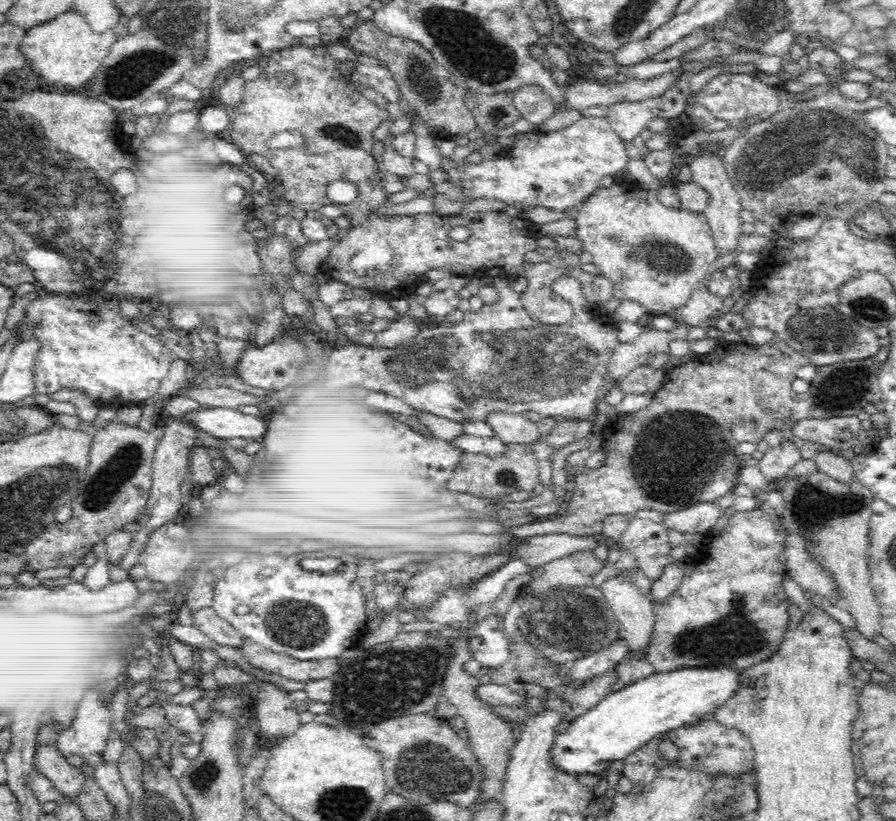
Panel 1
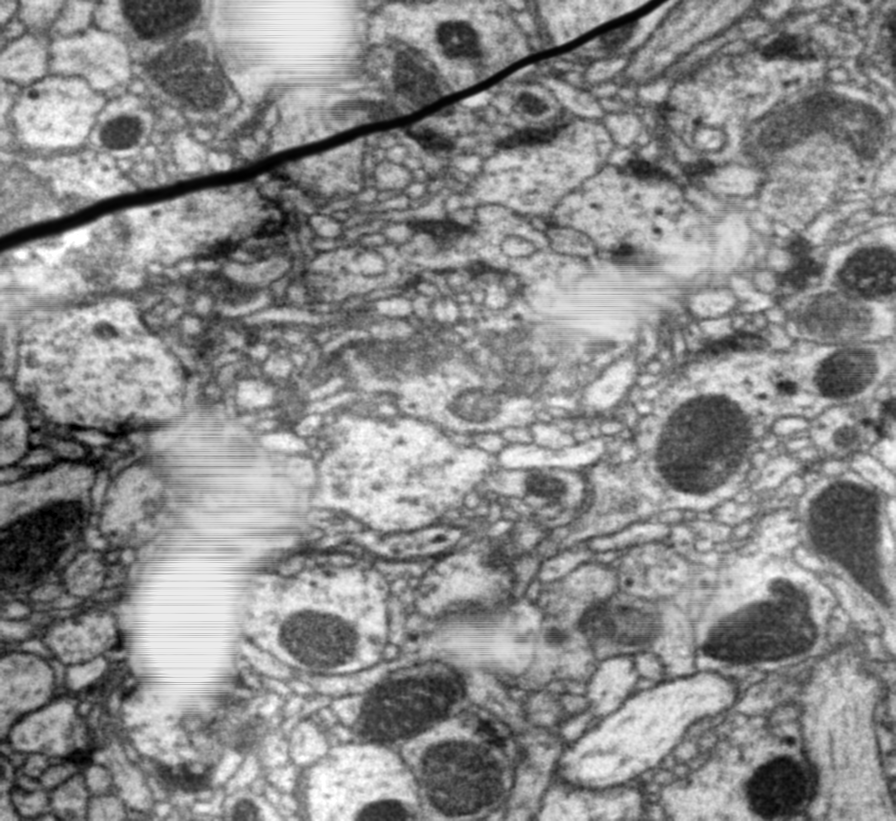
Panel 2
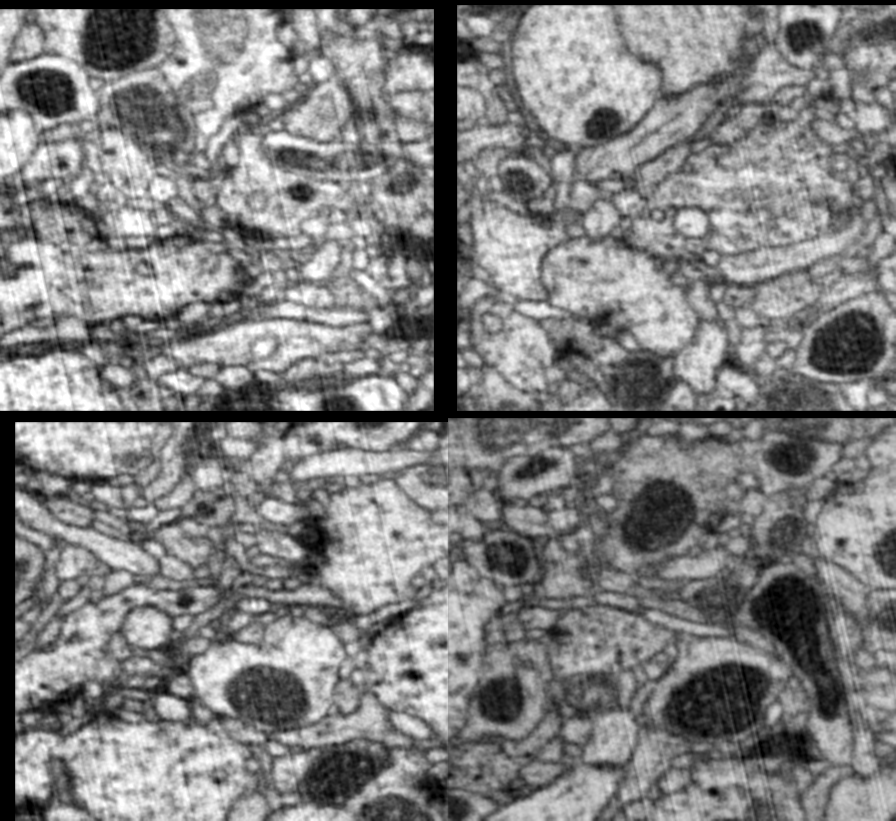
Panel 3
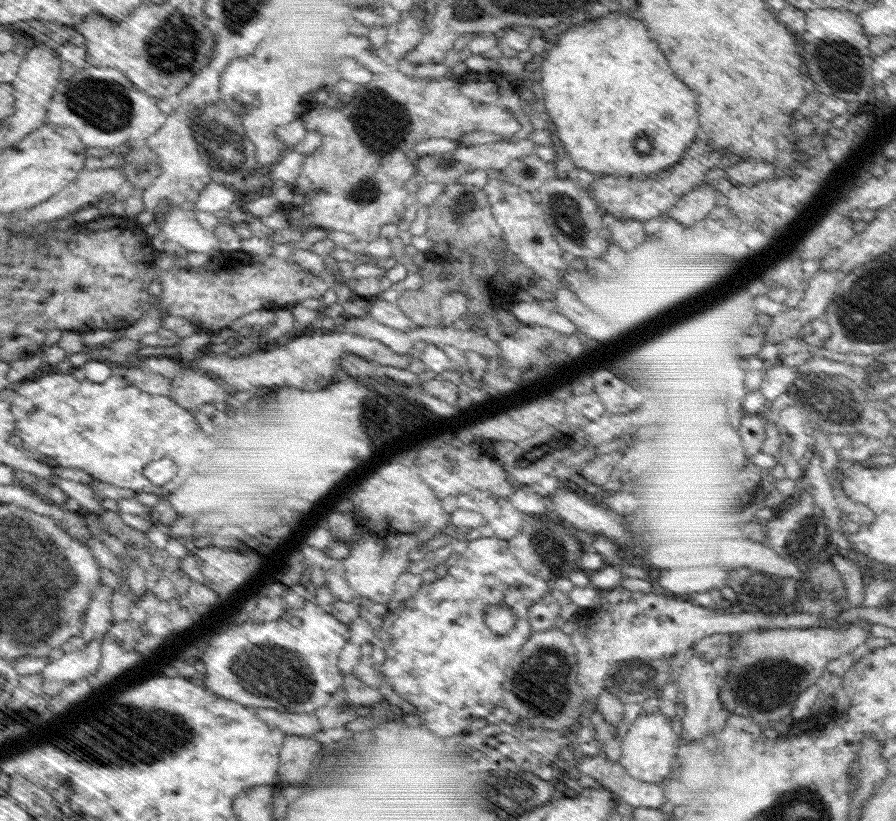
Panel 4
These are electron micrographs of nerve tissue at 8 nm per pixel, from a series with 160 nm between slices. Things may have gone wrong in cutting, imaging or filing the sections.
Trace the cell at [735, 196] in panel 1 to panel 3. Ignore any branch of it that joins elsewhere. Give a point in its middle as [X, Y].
[698, 364]

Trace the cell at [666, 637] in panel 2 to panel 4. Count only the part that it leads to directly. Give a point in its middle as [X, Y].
[649, 750]

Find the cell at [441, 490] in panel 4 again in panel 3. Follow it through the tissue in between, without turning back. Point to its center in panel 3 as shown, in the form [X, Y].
[484, 426]

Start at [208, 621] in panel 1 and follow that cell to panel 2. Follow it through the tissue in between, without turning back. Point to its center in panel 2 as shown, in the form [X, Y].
[265, 663]

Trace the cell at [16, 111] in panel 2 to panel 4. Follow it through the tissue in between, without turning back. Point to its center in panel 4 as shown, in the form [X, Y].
[32, 171]

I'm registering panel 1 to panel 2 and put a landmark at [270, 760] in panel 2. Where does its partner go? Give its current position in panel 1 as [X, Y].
[233, 739]

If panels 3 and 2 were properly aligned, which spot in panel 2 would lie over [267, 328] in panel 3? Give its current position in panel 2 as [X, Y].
[315, 264]

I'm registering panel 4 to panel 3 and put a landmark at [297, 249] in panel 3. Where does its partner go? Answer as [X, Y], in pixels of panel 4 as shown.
[355, 259]

